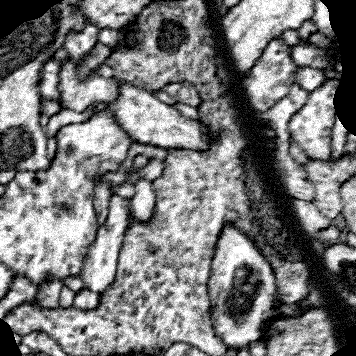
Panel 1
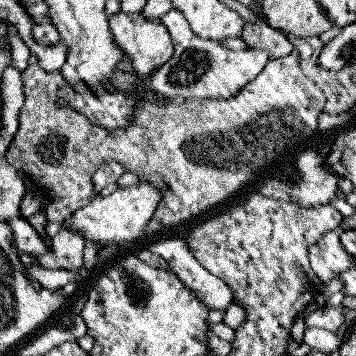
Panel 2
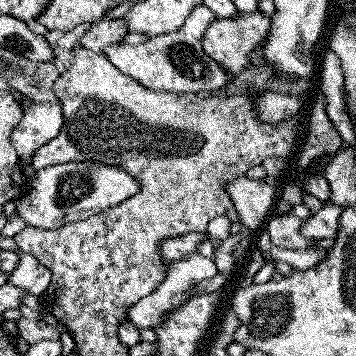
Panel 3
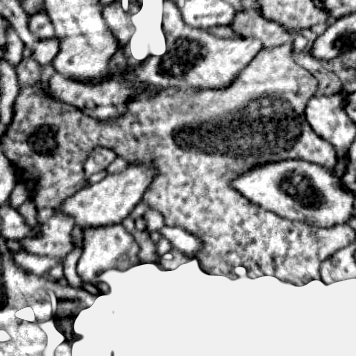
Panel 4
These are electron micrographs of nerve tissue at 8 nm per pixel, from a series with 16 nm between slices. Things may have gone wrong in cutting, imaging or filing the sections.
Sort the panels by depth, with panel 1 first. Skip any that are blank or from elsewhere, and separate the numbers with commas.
1, 4, 2, 3

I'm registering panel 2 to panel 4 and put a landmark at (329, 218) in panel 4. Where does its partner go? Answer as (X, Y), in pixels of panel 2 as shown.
(314, 199)

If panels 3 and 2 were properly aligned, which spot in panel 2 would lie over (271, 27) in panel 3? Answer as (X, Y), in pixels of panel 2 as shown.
(107, 29)

